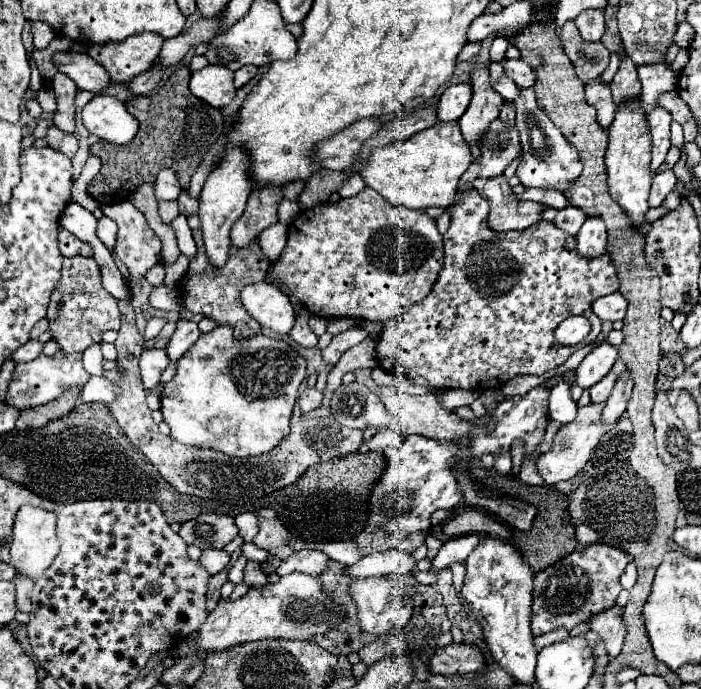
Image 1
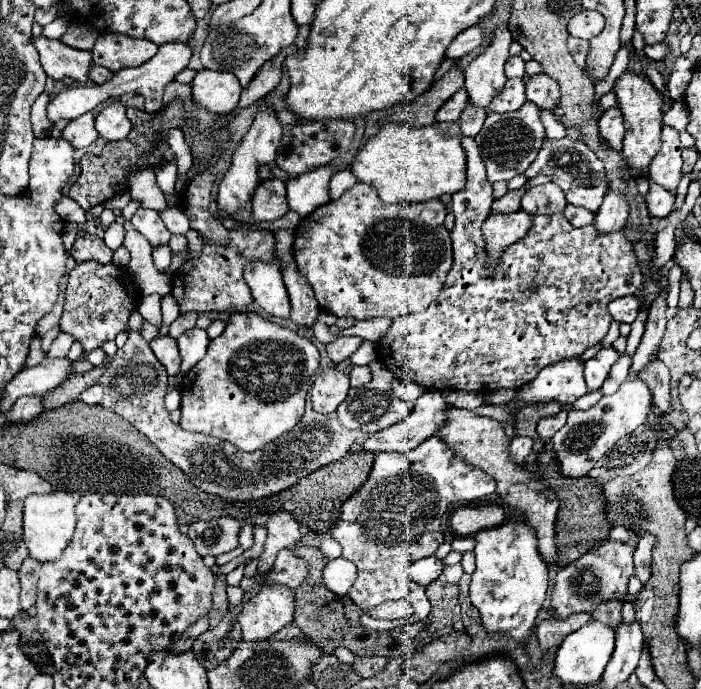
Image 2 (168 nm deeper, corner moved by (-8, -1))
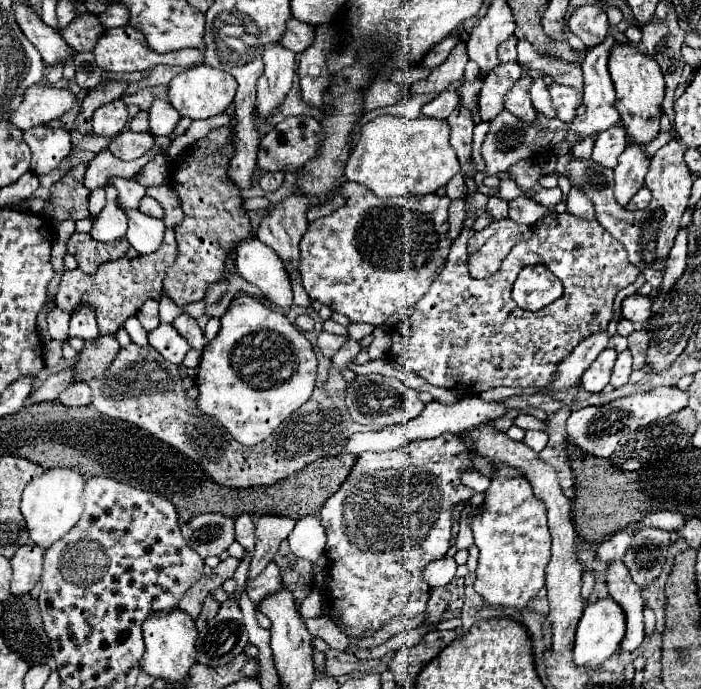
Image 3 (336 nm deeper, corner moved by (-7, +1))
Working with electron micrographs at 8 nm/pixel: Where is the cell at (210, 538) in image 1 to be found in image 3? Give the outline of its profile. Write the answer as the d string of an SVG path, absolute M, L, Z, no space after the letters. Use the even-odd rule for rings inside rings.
M199 514L181 526L185 544L201 558L219 556L233 538L233 518L223 514Z

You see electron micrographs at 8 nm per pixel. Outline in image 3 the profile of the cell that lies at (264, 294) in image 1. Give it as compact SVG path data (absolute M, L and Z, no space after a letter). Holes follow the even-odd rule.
M257 236L237 246L235 268L243 280L259 286L271 304L279 308L289 308L293 304L289 274L285 274L281 258L277 258Z

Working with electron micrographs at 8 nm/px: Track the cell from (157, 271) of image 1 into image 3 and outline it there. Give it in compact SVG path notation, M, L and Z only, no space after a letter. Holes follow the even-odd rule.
M123 210L129 222L127 228L127 240L129 244L139 252L139 254L151 254L153 250L157 250L161 246L163 240L163 220L151 218L141 214L139 210Z

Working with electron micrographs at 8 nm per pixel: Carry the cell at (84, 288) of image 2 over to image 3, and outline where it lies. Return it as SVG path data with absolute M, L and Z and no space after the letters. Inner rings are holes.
M173 228L165 230L165 238L157 252L145 254L139 258L119 258L111 262L103 262L95 274L85 274L79 268L77 270L65 270L59 292L55 298L55 304L67 312L73 312L81 302L89 302L97 310L97 322L101 334L115 334L123 322L129 316L135 316L137 310L147 300L159 300L163 290L161 282L165 276L165 270L175 262L177 256L177 242Z

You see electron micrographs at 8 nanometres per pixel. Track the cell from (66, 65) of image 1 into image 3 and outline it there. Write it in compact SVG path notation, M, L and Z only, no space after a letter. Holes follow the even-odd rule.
M13 2L13 14L15 14L15 20L17 20L21 32L43 56L43 62L53 66L57 60L65 62L67 56L73 54L73 50L67 46L67 42L61 38L61 34L57 30L49 28L31 6Z

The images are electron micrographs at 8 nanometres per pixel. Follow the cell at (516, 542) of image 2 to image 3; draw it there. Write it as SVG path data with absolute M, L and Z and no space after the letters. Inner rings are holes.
M495 466L491 486L485 490L485 502L471 518L475 546L481 550L475 590L491 606L525 608L545 586L545 566L551 554L551 534L547 526L545 504L533 494L531 484L509 466Z

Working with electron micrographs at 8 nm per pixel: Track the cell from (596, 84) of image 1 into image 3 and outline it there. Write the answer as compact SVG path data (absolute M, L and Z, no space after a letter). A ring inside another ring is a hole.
M621 126L609 128L599 134L595 146L593 146L593 162L601 164L603 168L615 168L619 154L629 144L625 130Z

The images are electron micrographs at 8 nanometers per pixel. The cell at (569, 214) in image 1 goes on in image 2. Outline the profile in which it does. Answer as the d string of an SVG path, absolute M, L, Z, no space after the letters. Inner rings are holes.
M568 204L568 206L564 208L564 216L566 216L566 218L570 220L570 224L574 224L576 228L588 226L588 224L592 224L592 220L594 220L594 214L592 214L590 210L580 208L580 206L572 206L572 204Z

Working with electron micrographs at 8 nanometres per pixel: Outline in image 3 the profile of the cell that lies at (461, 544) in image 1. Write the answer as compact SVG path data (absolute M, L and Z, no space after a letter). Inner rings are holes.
M459 520L459 534L457 534L455 546L459 550L473 546L473 534L471 534L471 528L469 528L469 522L467 520Z

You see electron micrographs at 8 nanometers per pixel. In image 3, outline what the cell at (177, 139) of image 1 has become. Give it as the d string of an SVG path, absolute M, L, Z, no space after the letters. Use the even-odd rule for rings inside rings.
M79 164L73 170L69 170L57 184L51 186L51 196L45 200L45 208L41 212L45 218L53 222L77 222L89 216L89 190L83 186L85 170L87 164Z

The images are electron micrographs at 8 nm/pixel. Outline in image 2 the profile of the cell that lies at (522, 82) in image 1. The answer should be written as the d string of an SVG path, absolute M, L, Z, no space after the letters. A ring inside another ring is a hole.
M534 74L524 80L526 98L540 108L554 108L558 104L558 84L548 74Z

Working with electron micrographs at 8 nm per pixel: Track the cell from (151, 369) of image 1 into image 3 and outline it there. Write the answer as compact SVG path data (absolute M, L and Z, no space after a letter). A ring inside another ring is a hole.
M159 324L155 330L149 332L149 344L169 362L181 364L185 354L191 350L191 346L185 342L185 338L175 330L171 324Z

